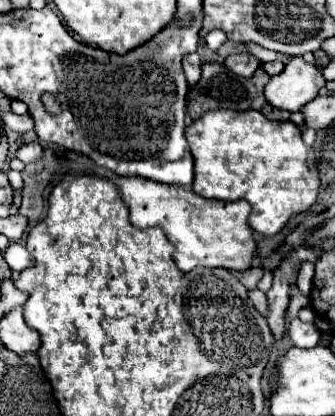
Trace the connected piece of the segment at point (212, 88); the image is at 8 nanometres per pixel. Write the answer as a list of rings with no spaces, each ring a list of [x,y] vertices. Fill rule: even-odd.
[[[211,62],[211,64],[203,64],[201,70],[201,78],[199,82],[191,88],[189,92],[189,106],[187,112],[193,120],[201,118],[203,114],[211,112],[211,110],[219,110],[219,108],[229,108],[229,110],[259,110],[263,112],[267,118],[271,120],[289,120],[291,112],[287,110],[277,110],[275,106],[271,106],[265,96],[263,96],[263,88],[269,82],[269,74],[263,70],[263,66],[257,68],[257,72],[251,78],[241,78],[235,76],[233,72],[229,72],[223,64],[219,62]]]

